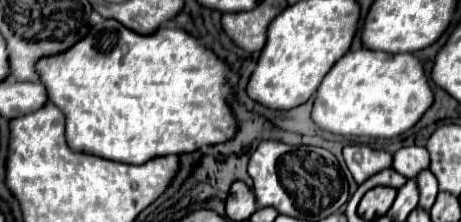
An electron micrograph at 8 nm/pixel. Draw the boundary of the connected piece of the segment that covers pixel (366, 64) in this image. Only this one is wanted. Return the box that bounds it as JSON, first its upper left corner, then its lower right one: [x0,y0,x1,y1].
[312,49,434,137]

